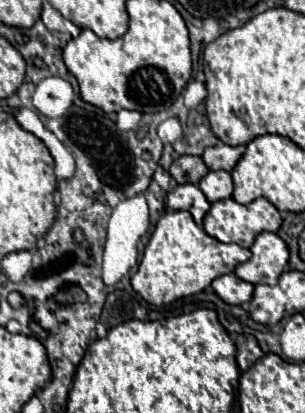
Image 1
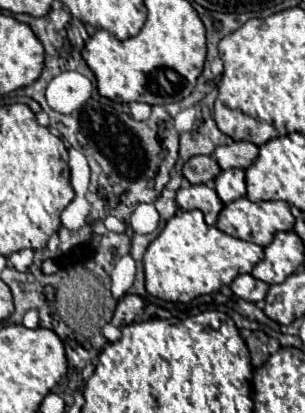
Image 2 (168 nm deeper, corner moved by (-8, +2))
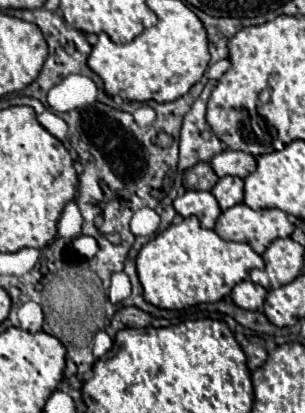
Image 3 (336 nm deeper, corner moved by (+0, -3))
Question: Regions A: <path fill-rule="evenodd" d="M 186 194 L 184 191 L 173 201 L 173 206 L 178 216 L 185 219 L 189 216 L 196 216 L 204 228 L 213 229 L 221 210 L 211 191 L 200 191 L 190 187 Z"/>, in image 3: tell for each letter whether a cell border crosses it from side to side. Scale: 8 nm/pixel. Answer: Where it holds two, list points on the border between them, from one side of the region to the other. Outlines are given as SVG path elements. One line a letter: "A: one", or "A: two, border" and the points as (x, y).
A: one

